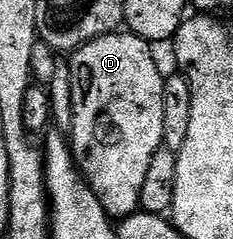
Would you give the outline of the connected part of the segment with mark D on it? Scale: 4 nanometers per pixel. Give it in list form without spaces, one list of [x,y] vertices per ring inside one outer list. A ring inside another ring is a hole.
[[[114,32],[72,51],[68,59],[73,101],[73,161],[113,220],[138,213],[151,156],[163,146],[166,75],[157,67],[153,50],[138,34]]]

